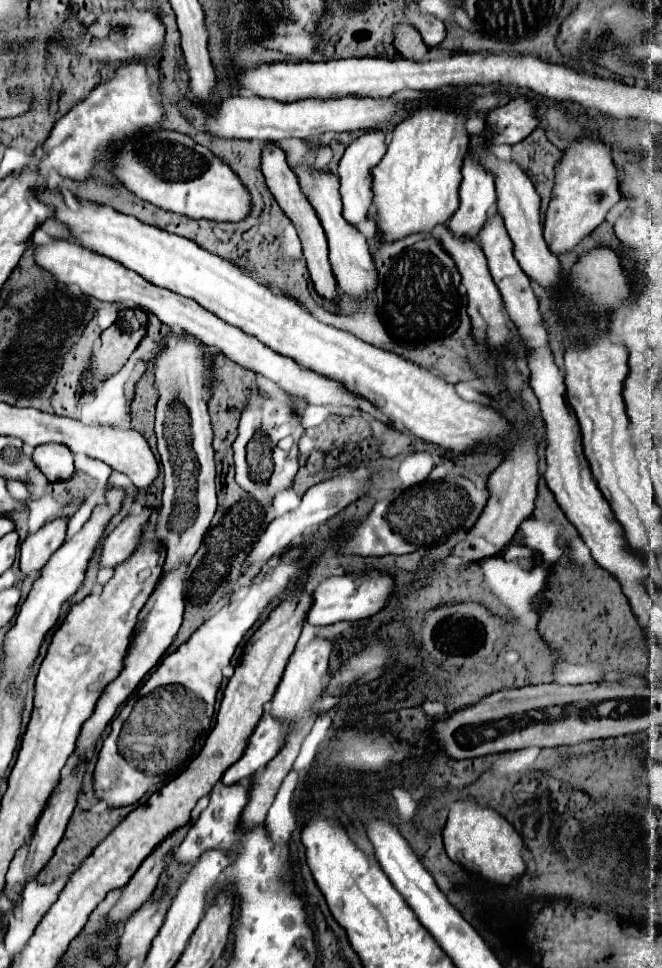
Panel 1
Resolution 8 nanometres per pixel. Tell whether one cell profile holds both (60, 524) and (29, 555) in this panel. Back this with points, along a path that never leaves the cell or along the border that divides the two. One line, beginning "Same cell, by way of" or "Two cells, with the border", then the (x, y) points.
Same cell, by way of (27, 549)

